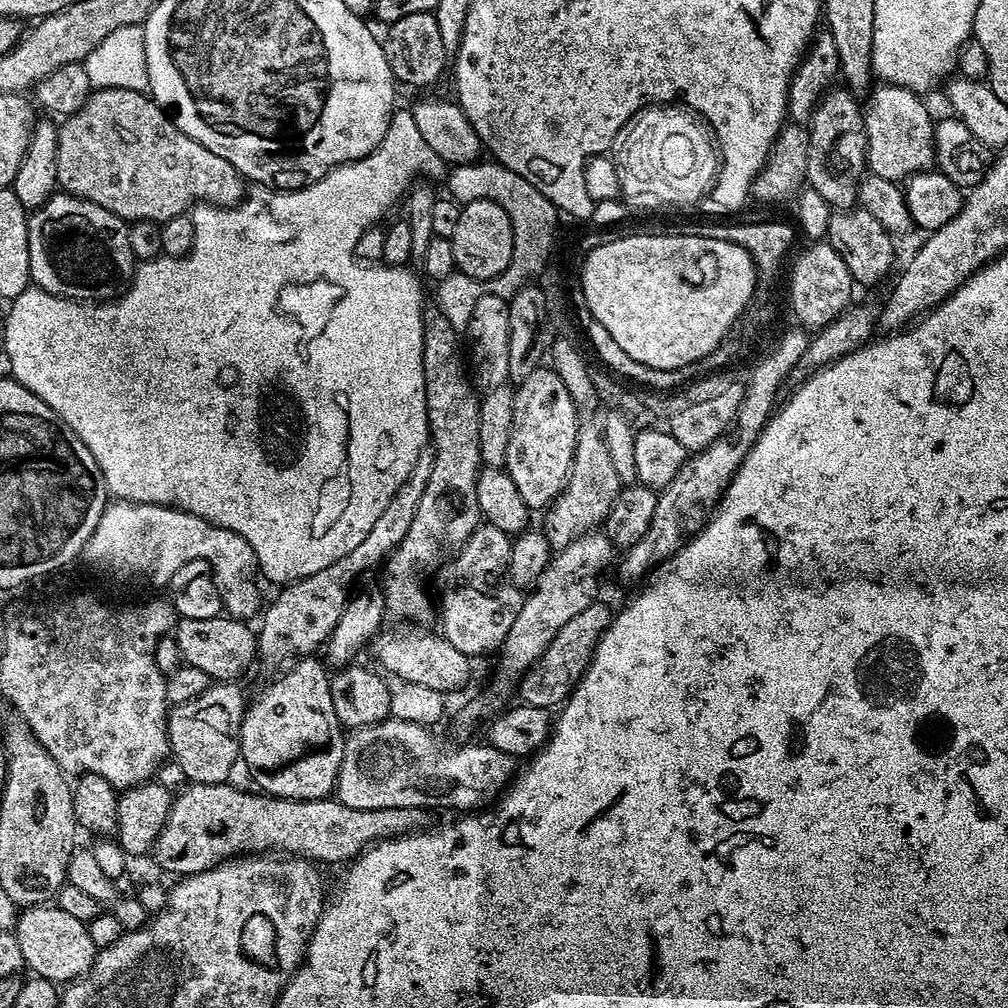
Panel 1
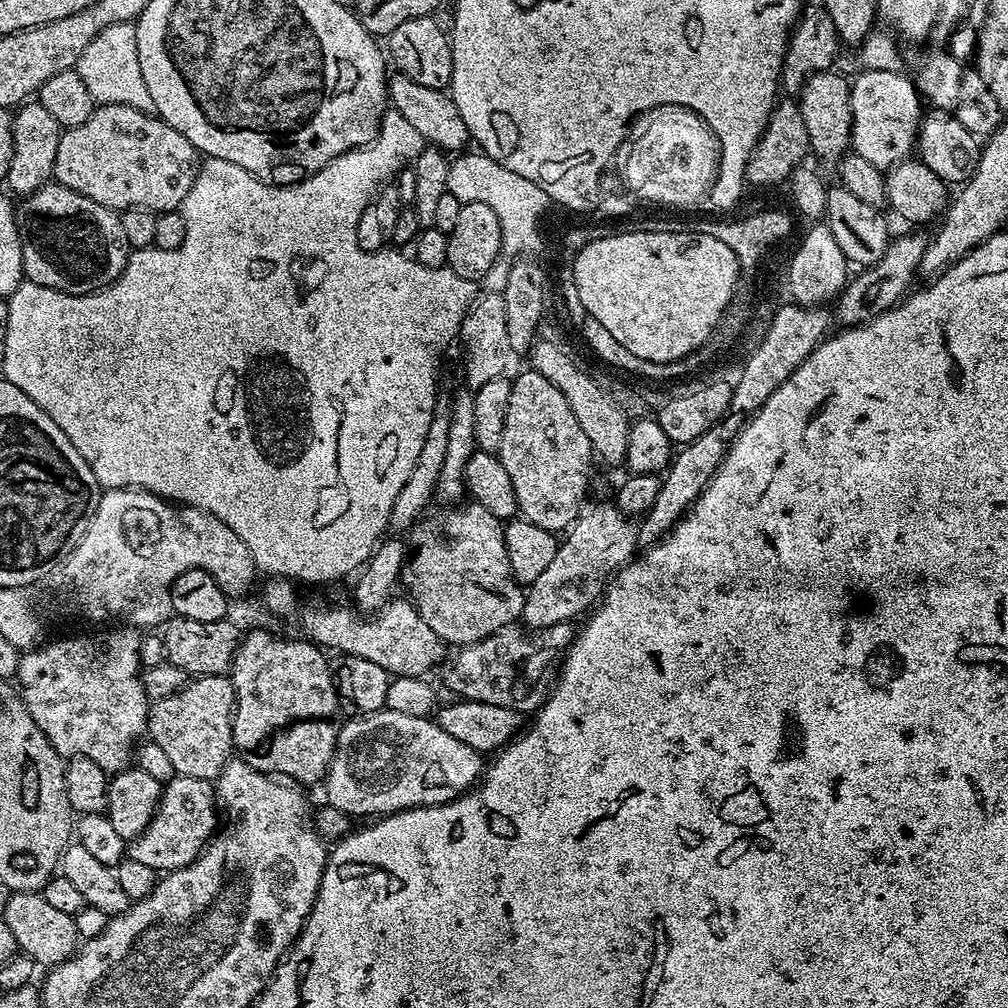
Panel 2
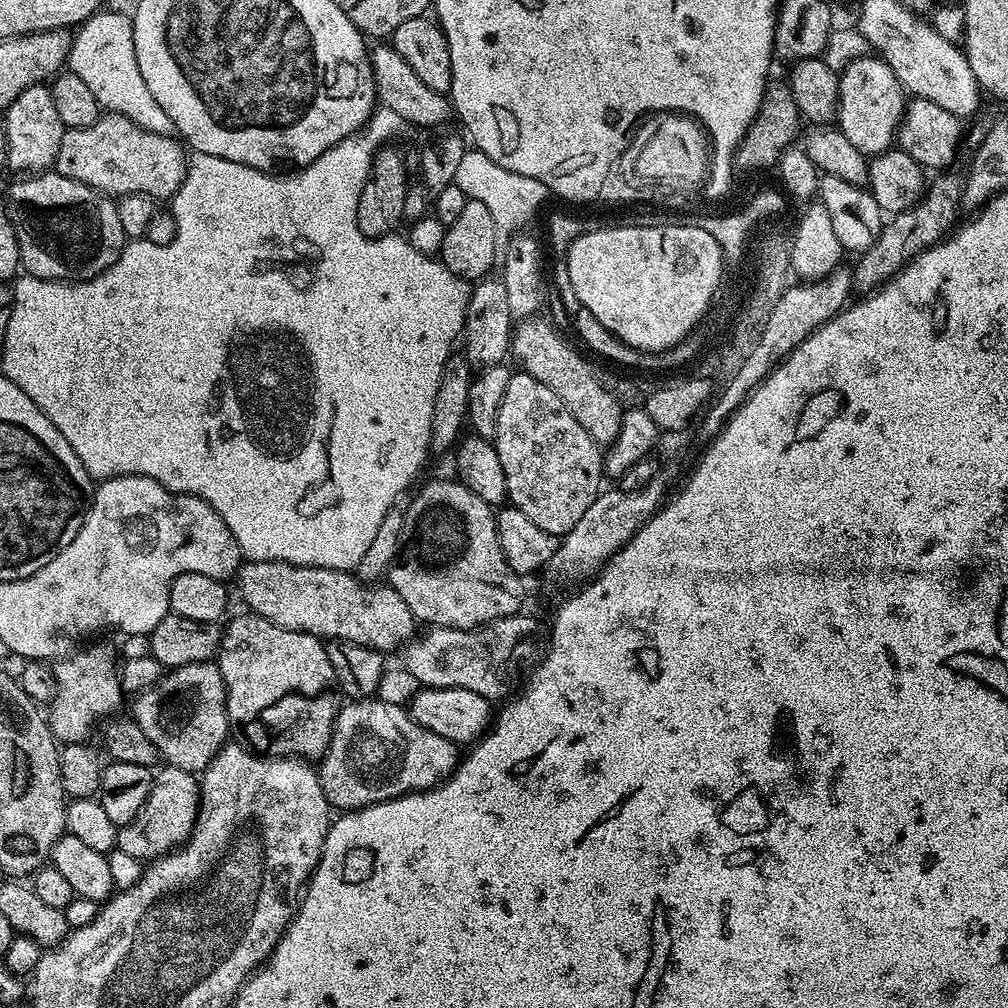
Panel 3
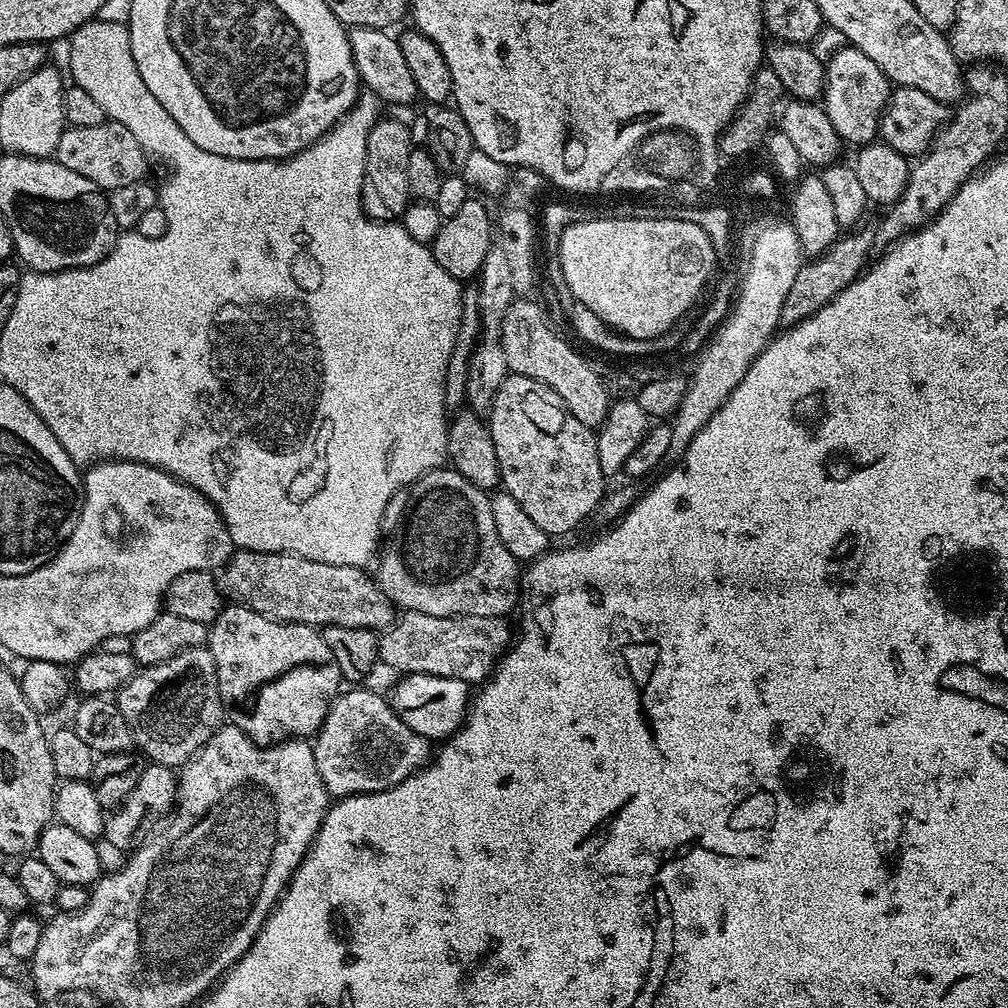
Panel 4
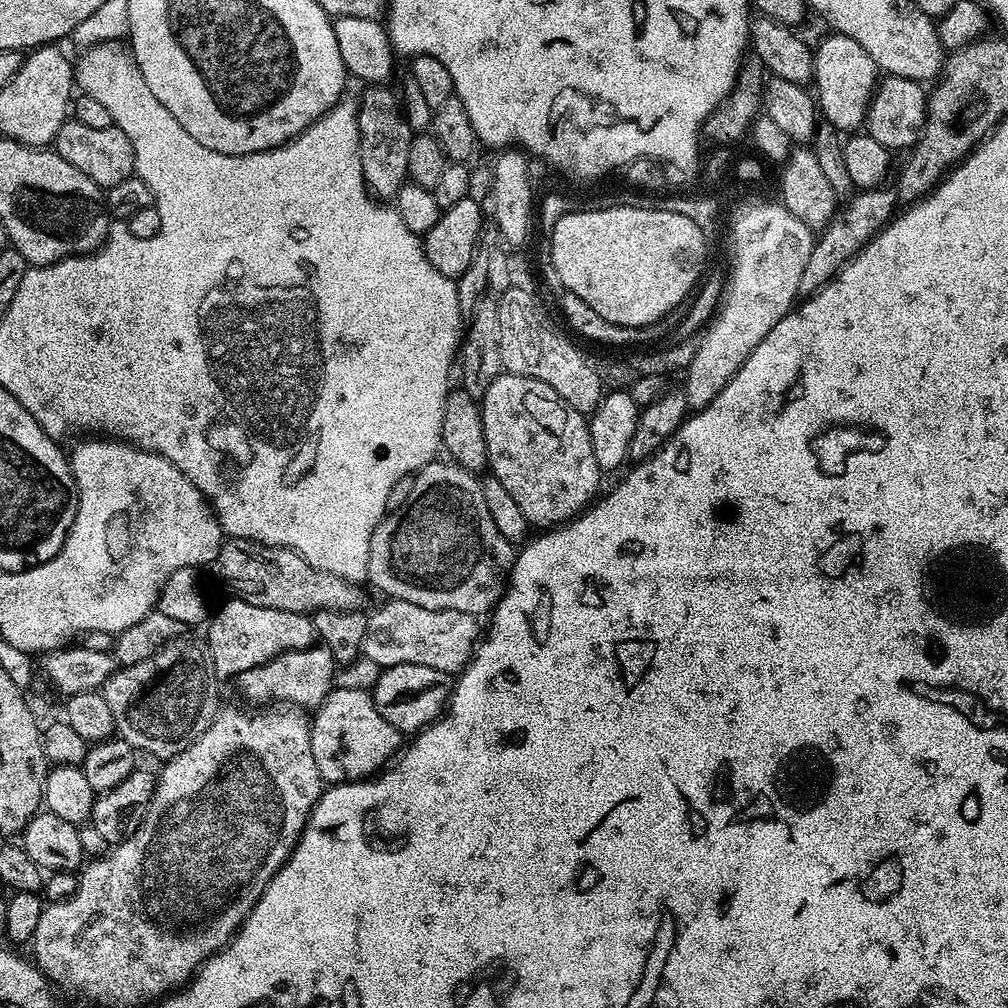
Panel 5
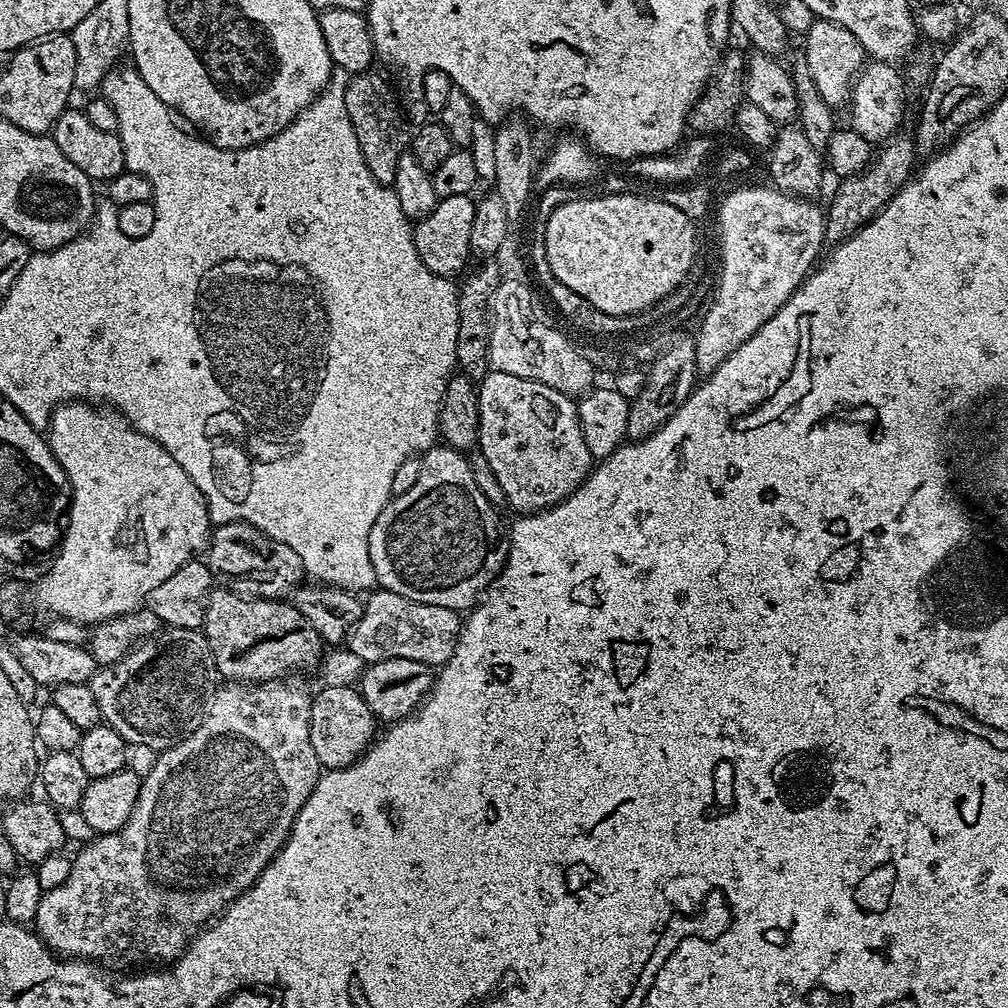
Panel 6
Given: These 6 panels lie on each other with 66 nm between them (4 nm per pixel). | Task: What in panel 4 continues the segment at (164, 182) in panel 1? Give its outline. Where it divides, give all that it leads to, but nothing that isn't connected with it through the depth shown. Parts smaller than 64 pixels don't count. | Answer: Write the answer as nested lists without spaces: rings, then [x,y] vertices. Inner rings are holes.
[[[105,119],[98,126],[65,127],[62,138],[58,138],[56,155],[59,164],[66,170],[74,170],[74,174],[82,174],[82,178],[90,178],[102,190],[111,190],[118,186],[130,186],[141,183],[148,172],[149,153],[140,149],[140,144],[116,120]]]

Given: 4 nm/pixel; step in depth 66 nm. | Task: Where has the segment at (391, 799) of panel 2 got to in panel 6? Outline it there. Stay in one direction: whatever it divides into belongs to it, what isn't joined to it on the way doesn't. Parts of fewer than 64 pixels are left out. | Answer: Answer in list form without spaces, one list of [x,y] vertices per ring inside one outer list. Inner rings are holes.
[[[324,686],[320,690],[312,696],[310,746],[314,746],[314,754],[318,754],[321,769],[345,768],[372,745],[378,732],[378,721],[355,687]]]

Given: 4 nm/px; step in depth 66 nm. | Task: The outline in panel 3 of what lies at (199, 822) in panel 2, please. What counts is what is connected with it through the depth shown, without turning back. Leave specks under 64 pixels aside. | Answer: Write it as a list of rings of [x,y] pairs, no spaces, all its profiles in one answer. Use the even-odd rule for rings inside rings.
[[[164,766],[152,777],[150,794],[140,813],[128,824],[119,825],[115,847],[139,862],[151,862],[167,856],[181,842],[188,839],[196,827],[200,811],[200,785],[191,772]]]

